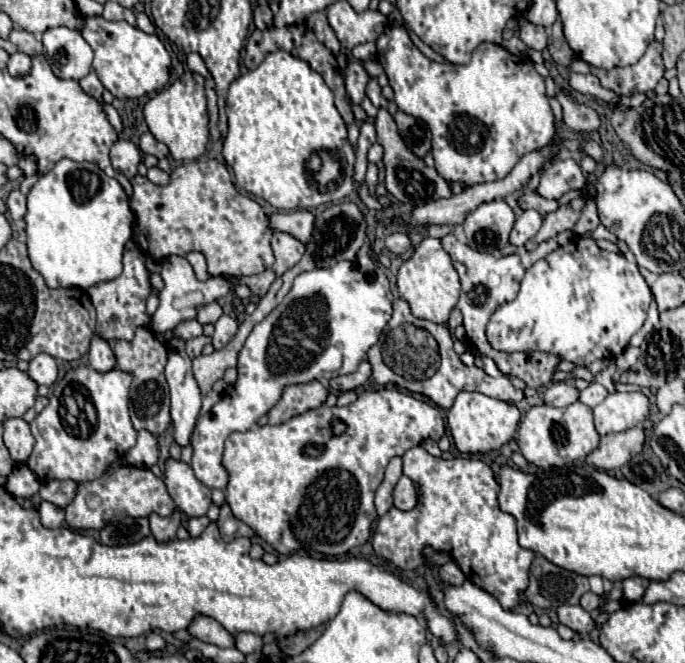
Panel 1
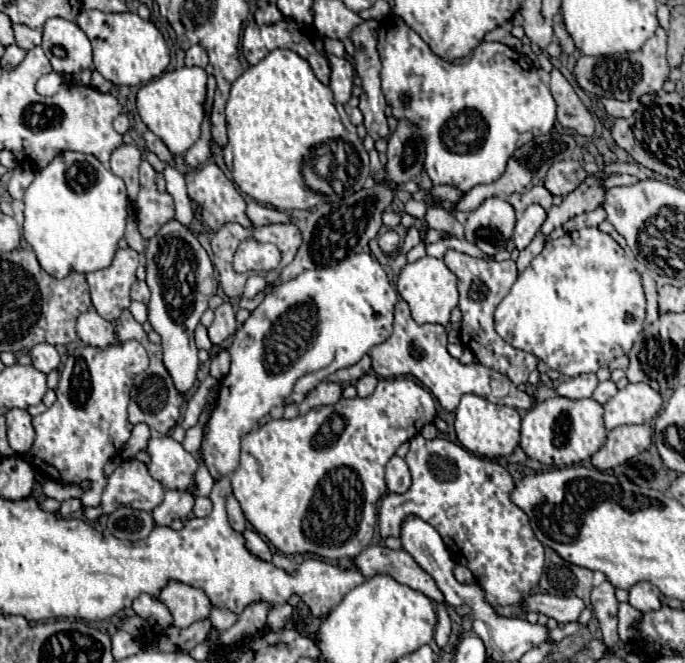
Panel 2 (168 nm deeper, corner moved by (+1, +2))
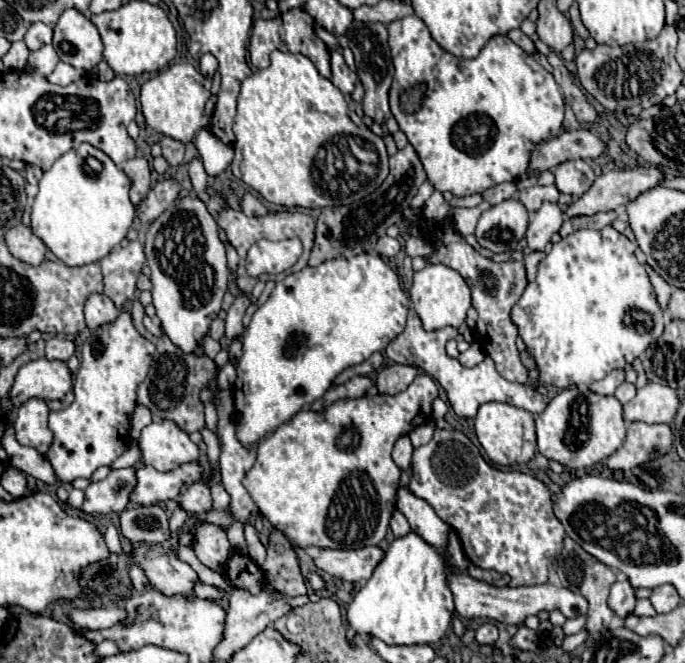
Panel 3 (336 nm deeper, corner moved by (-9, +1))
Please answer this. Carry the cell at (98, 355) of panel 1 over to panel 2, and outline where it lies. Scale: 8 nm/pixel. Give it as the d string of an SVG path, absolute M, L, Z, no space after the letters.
M93 308L79 316L77 334L83 344L93 344L95 348L107 348L109 344L117 342L113 324L103 320Z

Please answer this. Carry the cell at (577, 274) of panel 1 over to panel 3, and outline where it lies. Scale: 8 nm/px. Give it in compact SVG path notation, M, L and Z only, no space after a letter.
M611 225L609 227L603 227L599 231L593 231L593 229L579 229L571 235L567 235L565 239L561 239L559 243L553 245L551 253L541 261L539 265L539 273L537 273L537 279L533 283L527 285L523 297L517 301L517 305L513 307L511 311L511 319L513 323L519 327L519 335L527 347L527 353L531 355L531 359L535 361L537 365L537 371L539 371L539 381L545 383L545 385L553 385L557 389L567 389L571 385L591 385L593 381L599 381L603 379L607 373L611 373L613 369L623 369L625 365L633 363L639 355L645 353L645 349L655 343L661 335L663 335L663 311L659 309L659 303L655 299L655 293L651 289L651 281L643 269L643 265L637 261L635 257L635 249L637 245L631 243L623 233L615 231Z

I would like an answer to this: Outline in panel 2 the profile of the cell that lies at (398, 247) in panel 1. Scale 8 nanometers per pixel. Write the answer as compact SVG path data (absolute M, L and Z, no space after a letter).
M387 230L381 238L379 238L379 246L381 250L387 254L387 252L395 252L399 248L399 234L395 230Z

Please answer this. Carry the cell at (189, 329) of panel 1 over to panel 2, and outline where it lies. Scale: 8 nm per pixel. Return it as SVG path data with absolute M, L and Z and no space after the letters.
M197 324L197 328L195 328L195 344L197 344L197 348L205 348L205 350L211 350L211 346L213 346L207 336L207 328L203 324Z

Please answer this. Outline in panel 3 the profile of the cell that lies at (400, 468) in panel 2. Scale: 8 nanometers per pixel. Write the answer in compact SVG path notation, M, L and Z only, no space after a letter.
M409 435L399 437L399 441L393 447L393 461L397 463L397 467L407 469L411 465L411 455L413 455L413 445L409 441Z

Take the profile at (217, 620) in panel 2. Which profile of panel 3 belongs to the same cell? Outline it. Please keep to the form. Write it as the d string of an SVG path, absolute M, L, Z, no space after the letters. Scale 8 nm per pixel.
M197 579L197 581L195 581L195 595L201 597L201 599L211 599L211 601L215 601L217 597L221 597L221 591L215 589L215 587L211 587L211 585L205 585L205 583L201 583L201 581Z

